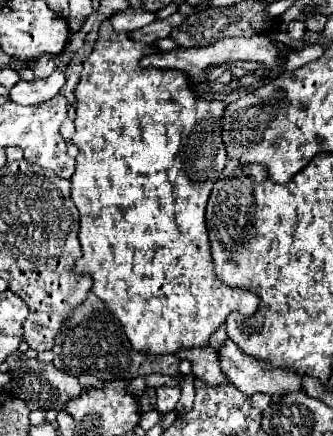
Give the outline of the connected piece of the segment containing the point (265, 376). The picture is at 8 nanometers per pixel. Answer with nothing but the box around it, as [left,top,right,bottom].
[219,340,301,396]

